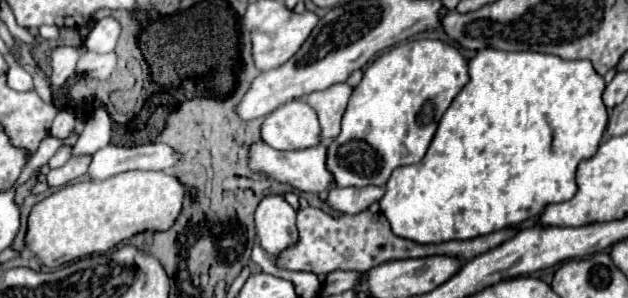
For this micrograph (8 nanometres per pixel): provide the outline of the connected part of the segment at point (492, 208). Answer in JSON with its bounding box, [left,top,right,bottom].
[380,48,608,244]

